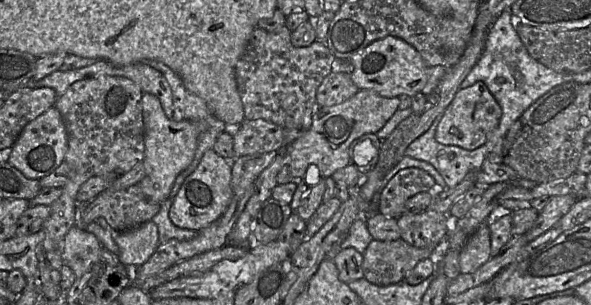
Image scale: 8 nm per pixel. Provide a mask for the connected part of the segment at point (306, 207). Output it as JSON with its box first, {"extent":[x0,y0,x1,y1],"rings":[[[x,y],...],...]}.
{"extent":[289,177,326,222],"rings":[[[304,177],[292,181],[297,182],[297,188],[289,205],[293,214],[307,222],[323,202],[326,189],[325,178],[321,178],[319,183],[313,186],[306,184]]]}

